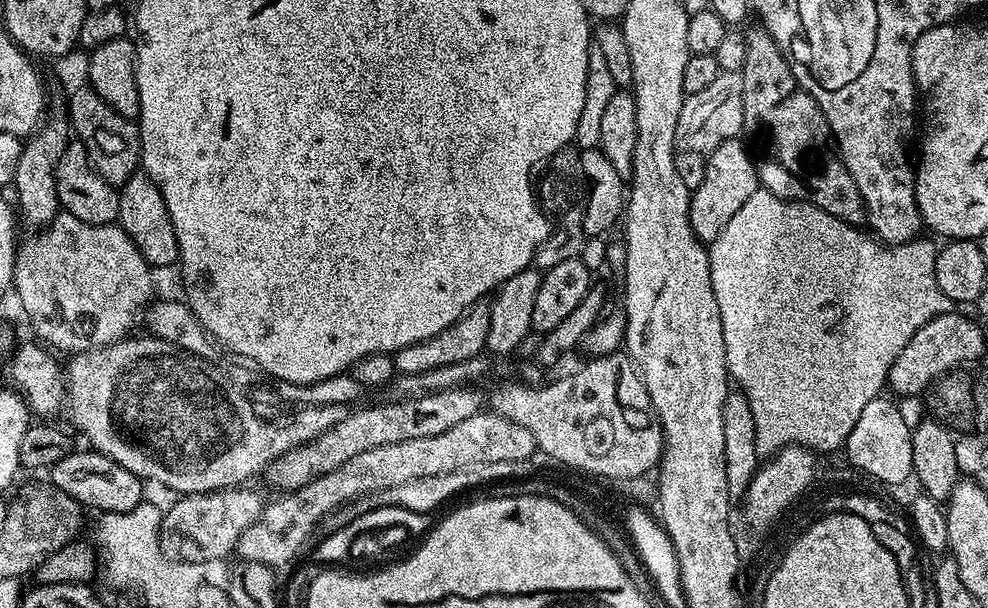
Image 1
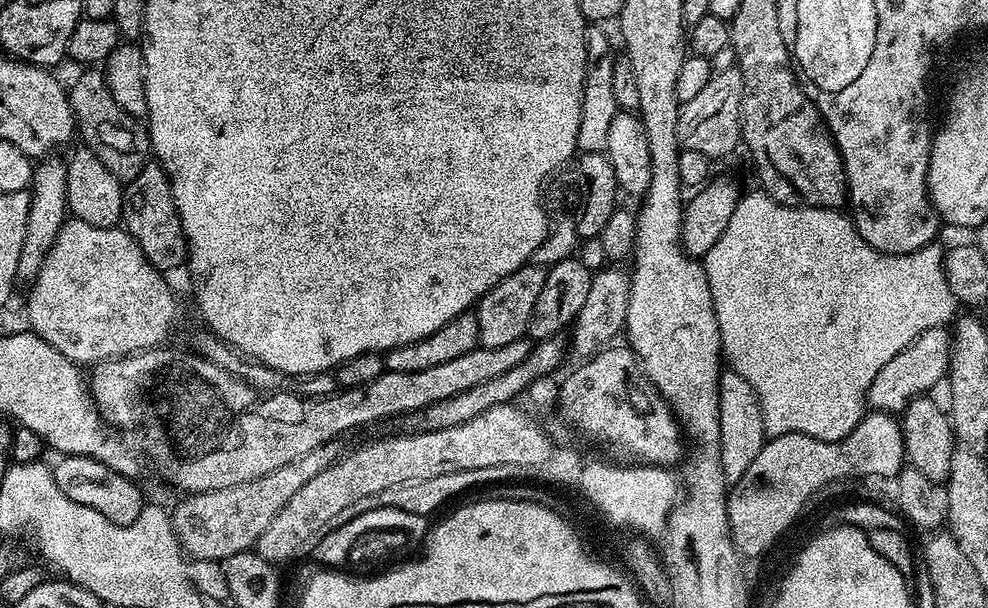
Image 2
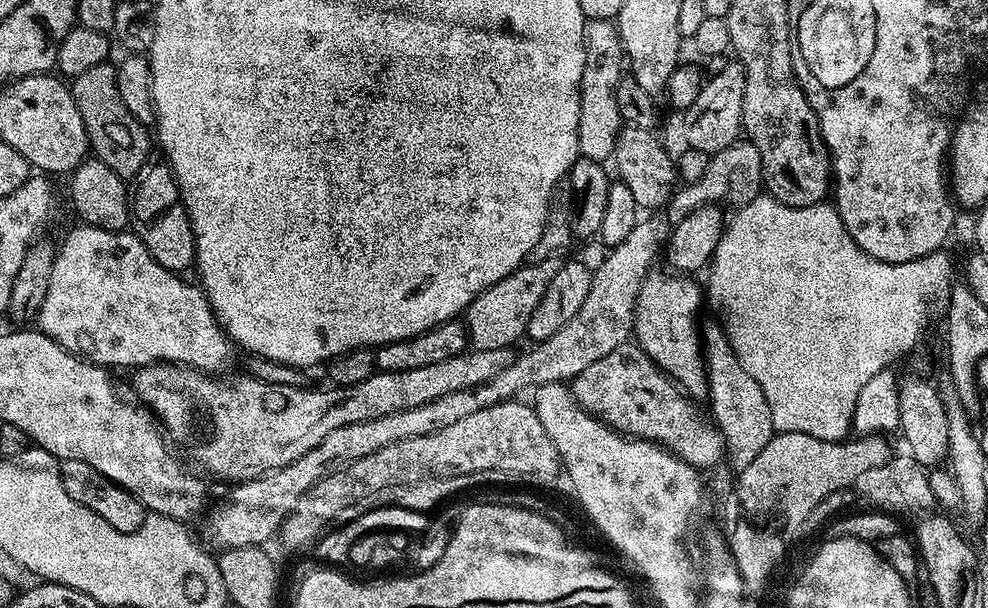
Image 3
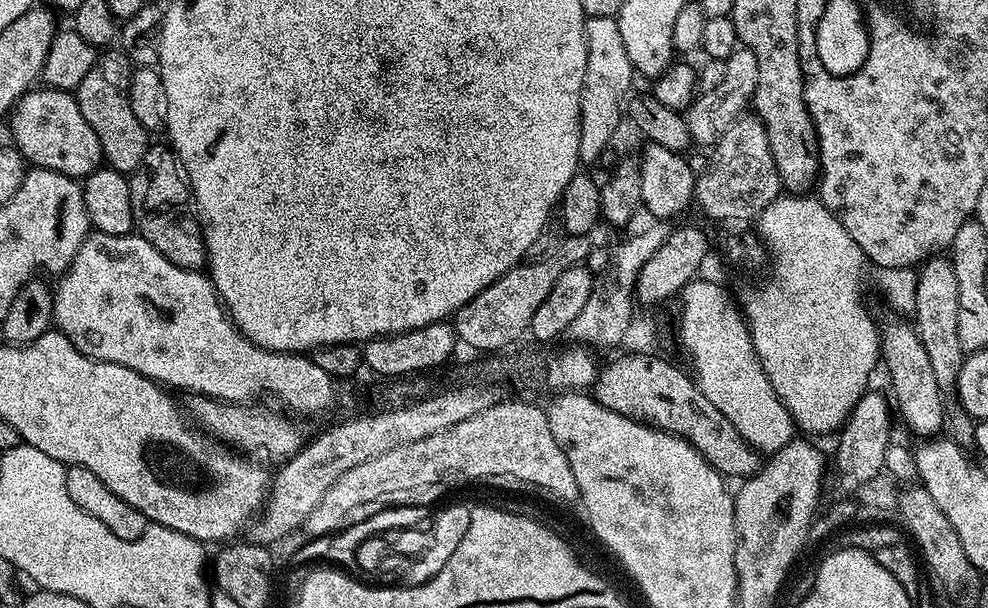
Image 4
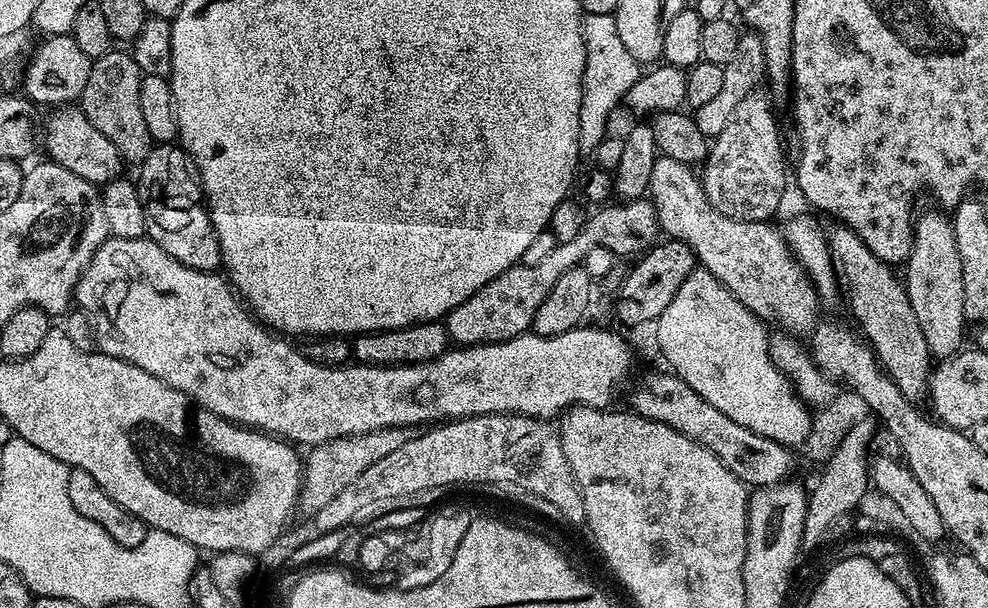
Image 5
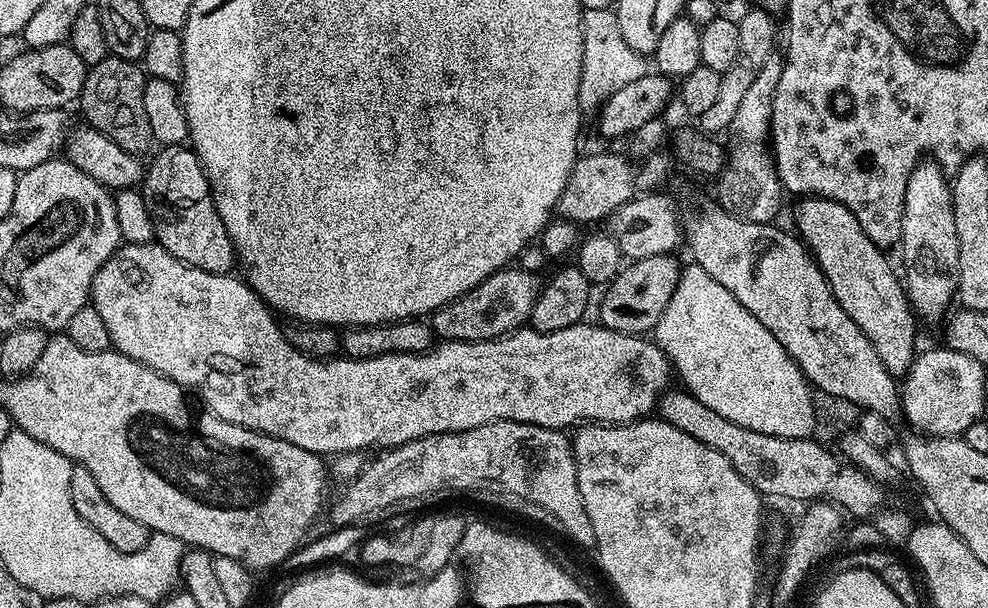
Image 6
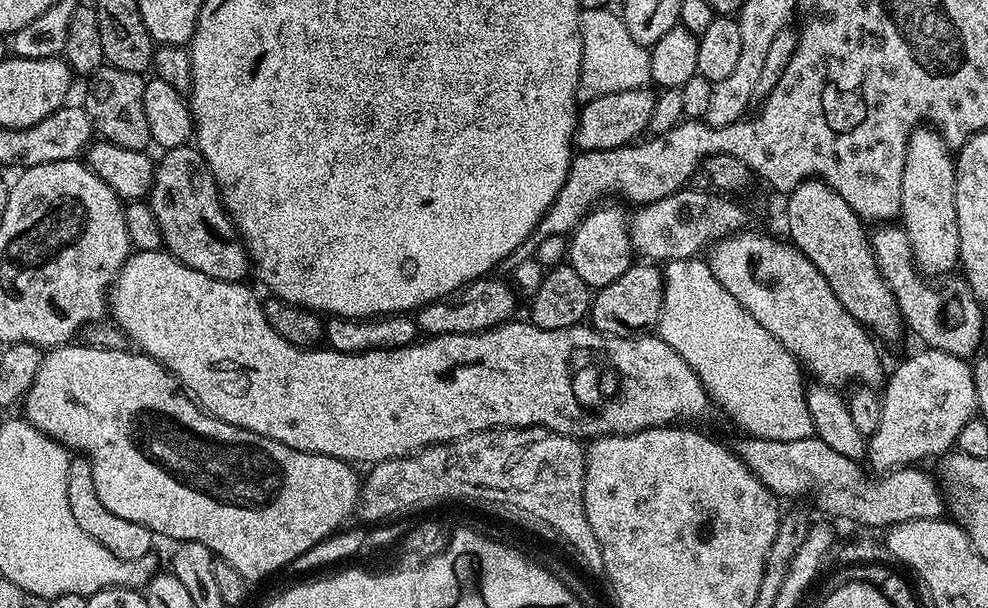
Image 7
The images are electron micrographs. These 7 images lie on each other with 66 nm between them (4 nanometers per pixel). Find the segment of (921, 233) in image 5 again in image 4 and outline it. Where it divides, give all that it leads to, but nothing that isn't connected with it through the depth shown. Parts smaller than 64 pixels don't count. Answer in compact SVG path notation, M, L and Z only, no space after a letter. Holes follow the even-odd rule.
M929 259L918 272L914 327L930 358L930 366L934 366L938 386L952 388L952 372L959 376L962 363L958 342L958 278L954 278L954 270L947 259L934 259Z

